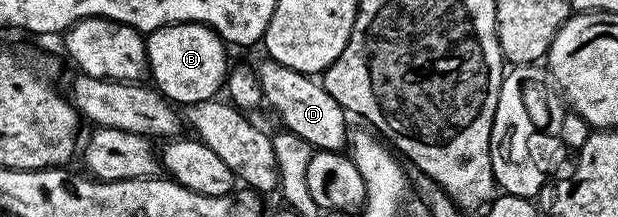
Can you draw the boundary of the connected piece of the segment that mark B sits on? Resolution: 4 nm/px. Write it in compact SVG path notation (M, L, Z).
M194 21L165 25L145 34L145 39L149 76L154 76L153 84L167 101L185 107L219 96L228 74L228 45L209 25L198 25Z

